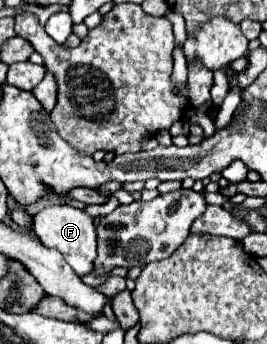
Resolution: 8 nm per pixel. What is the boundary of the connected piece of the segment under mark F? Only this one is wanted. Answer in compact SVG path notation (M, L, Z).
M51 205L41 209L35 217L33 217L35 225L33 225L33 233L41 239L43 245L47 245L49 249L57 249L65 261L73 267L73 271L77 275L87 275L93 271L95 267L95 253L97 253L97 235L95 235L95 225L93 219L89 215L85 215L81 209L69 207L69 205Z

